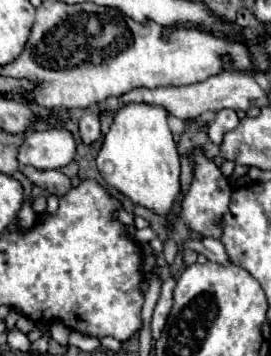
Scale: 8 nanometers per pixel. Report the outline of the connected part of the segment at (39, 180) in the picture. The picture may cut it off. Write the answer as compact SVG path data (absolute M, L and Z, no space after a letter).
M23 166L21 172L39 188L43 188L47 194L55 194L55 196L63 196L69 188L71 188L71 180L69 176L65 176L59 170L35 170L33 166Z

